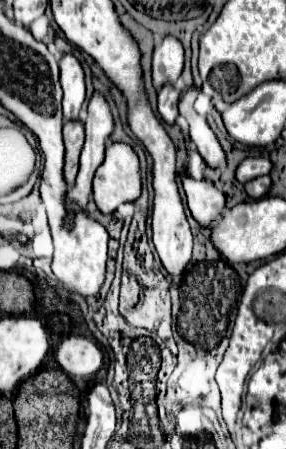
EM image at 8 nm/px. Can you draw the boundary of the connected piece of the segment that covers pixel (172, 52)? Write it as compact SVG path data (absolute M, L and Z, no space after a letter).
M165 36L153 52L153 86L159 90L167 82L175 82L183 70L183 46L175 36Z

